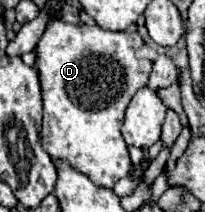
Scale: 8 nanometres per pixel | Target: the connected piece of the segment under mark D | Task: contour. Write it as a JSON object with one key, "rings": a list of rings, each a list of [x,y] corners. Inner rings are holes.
{"rings":[[[60,18],[48,22],[38,46],[36,66],[42,84],[44,98],[44,120],[42,120],[42,146],[52,158],[68,160],[76,170],[86,174],[94,184],[112,188],[120,178],[130,174],[130,156],[126,142],[122,140],[120,126],[124,122],[124,110],[130,96],[148,82],[152,68],[150,60],[138,58],[136,50],[142,46],[138,32],[110,32],[100,26],[72,26]]]}

